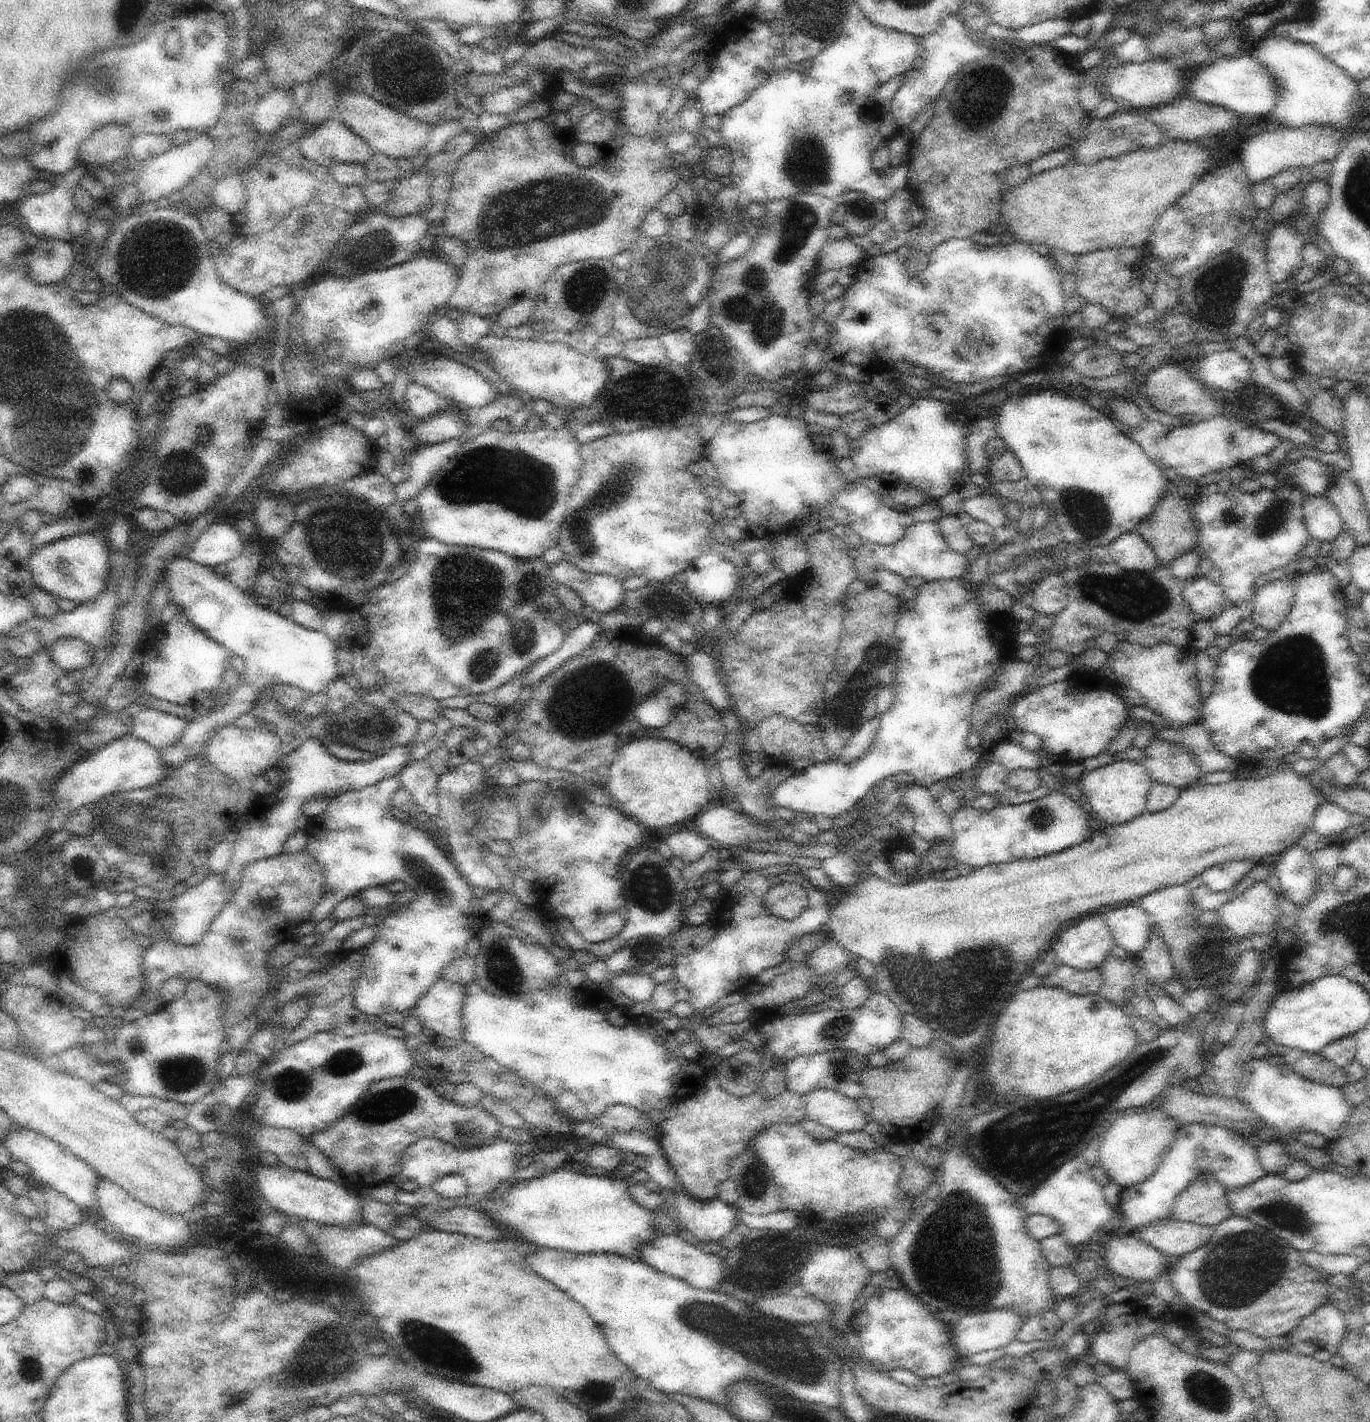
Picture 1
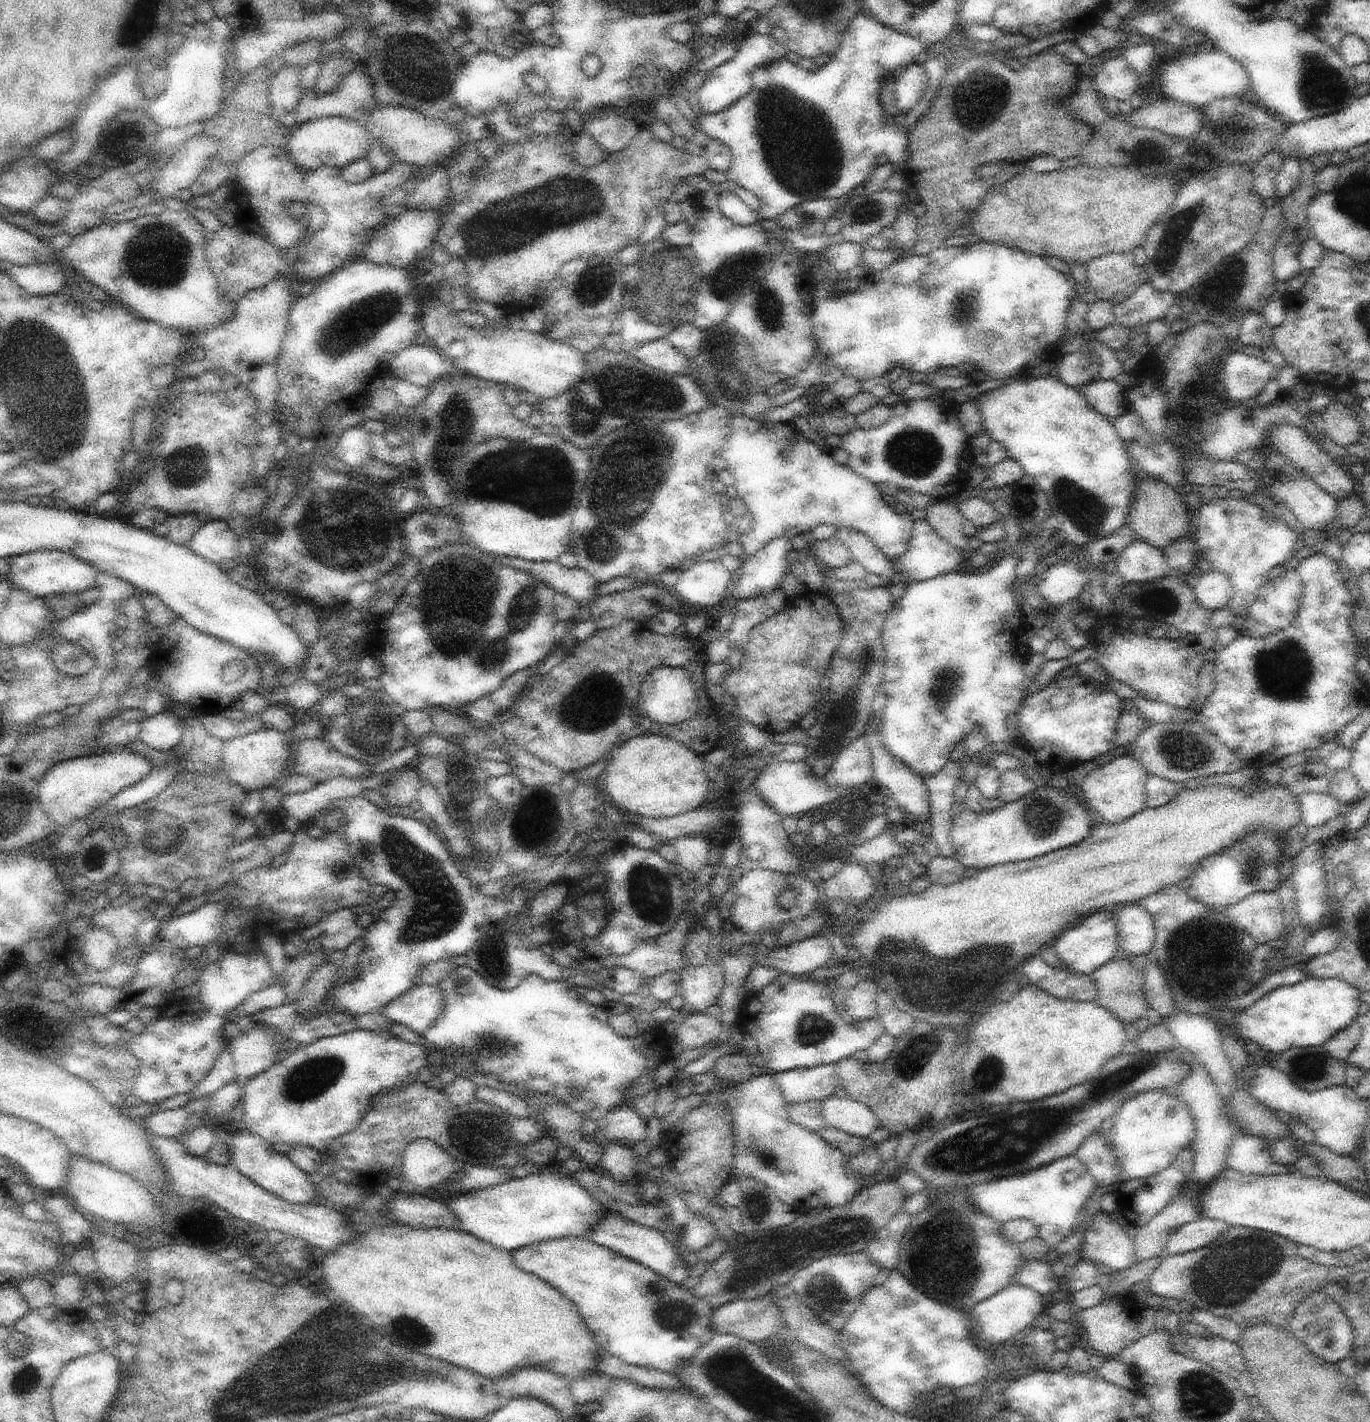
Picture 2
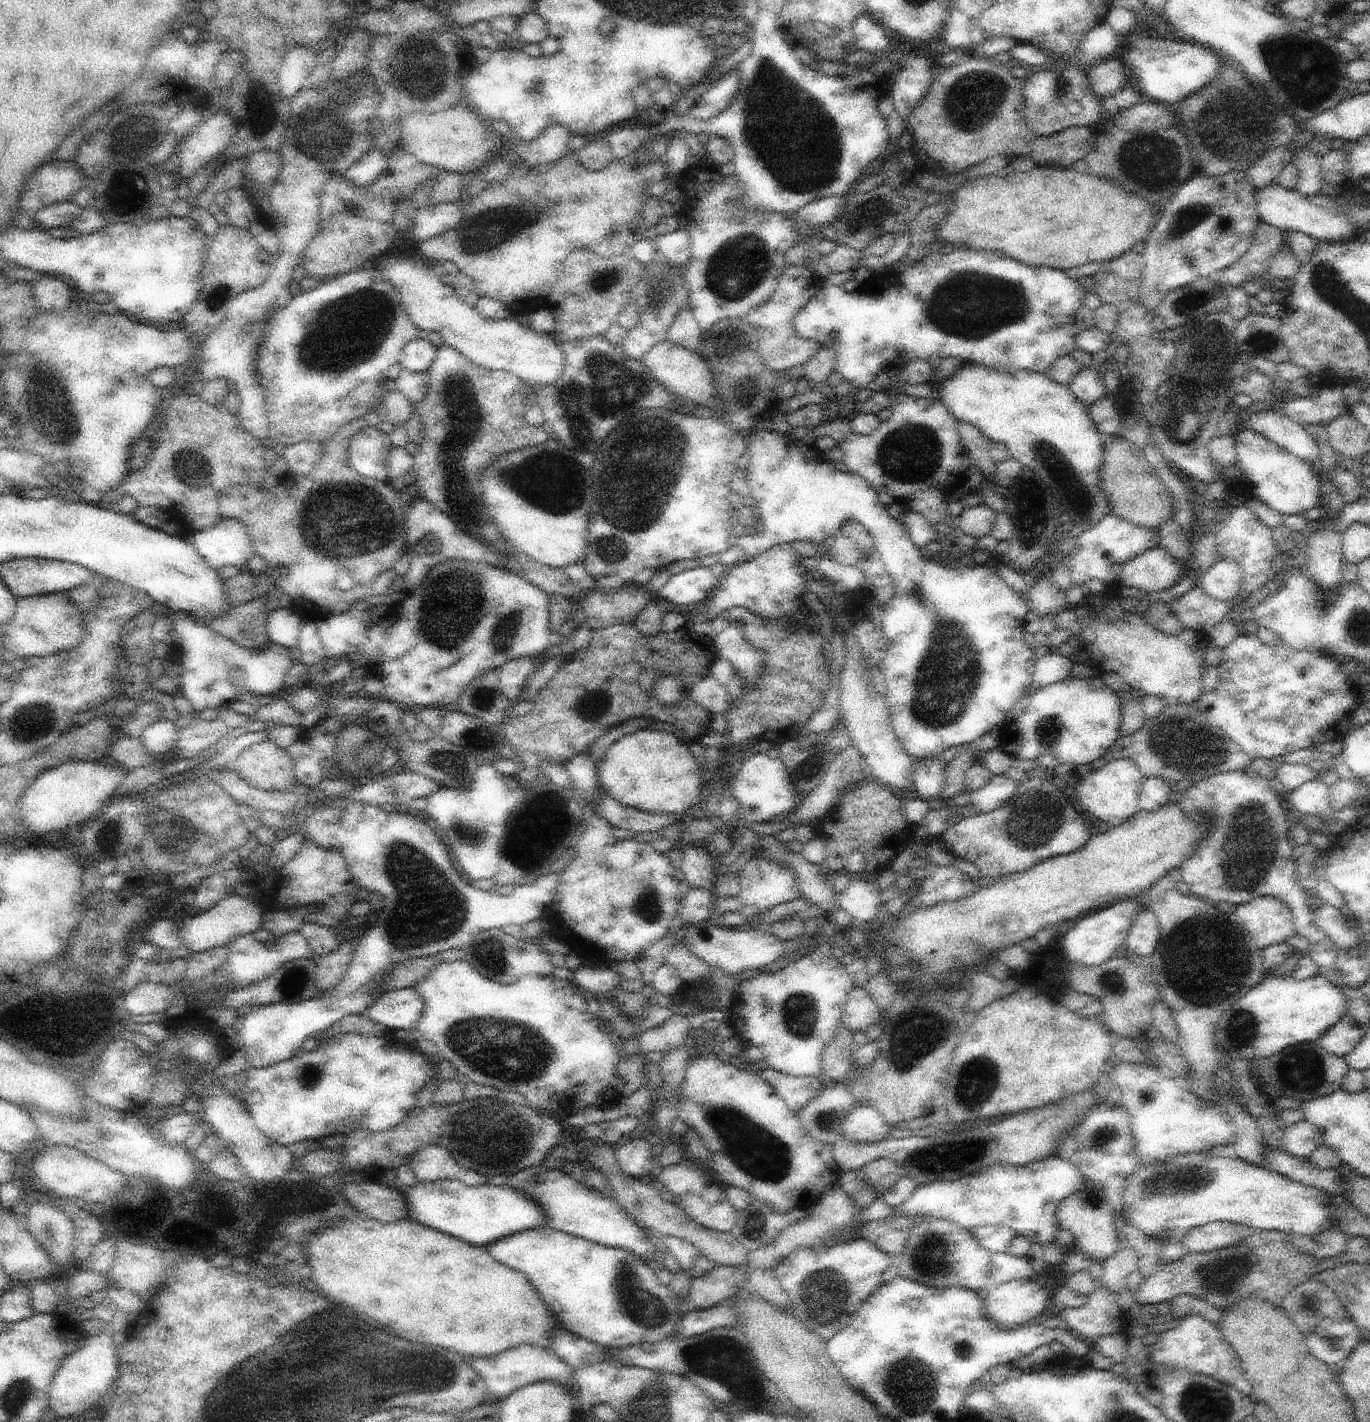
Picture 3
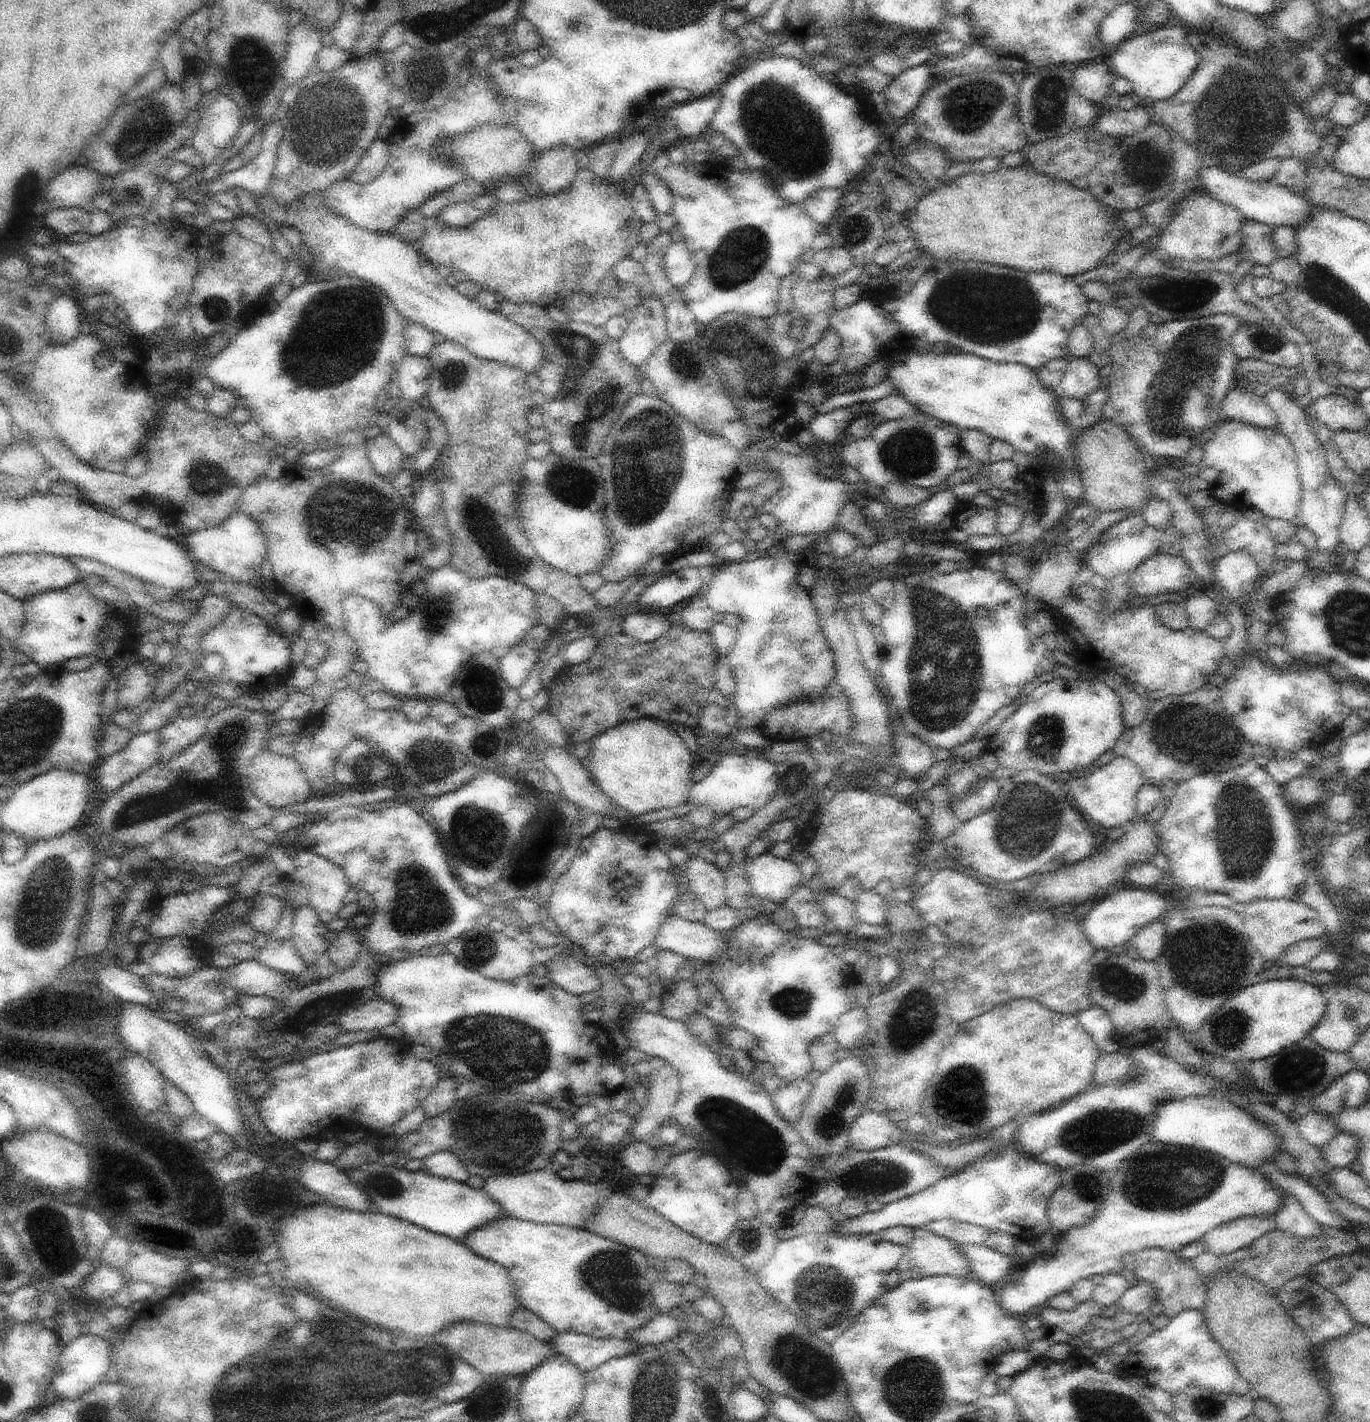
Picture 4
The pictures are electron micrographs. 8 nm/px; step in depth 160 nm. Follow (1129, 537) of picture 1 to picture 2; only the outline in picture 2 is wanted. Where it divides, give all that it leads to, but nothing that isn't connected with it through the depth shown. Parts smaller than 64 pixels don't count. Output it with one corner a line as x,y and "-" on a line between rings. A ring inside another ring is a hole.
1137,539
1130,542
1118,556
1117,578
1125,582
1151,582
1171,574
1162,548

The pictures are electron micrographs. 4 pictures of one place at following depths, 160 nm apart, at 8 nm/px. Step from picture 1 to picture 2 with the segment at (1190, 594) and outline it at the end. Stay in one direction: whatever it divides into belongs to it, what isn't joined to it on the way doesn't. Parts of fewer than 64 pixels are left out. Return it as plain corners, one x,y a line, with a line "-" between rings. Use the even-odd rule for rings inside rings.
1208,572
1198,574
1198,583
1193,588
1198,604
1208,610
1224,609
1228,607
1233,596
1233,588
1228,576
1222,572

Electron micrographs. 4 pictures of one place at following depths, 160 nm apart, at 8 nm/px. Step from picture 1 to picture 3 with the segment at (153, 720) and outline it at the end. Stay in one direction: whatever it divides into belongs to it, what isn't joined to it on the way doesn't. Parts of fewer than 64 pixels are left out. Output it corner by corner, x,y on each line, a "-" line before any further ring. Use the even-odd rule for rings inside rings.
162,718
150,725
140,736
141,743
149,755
162,756
177,745
181,727

